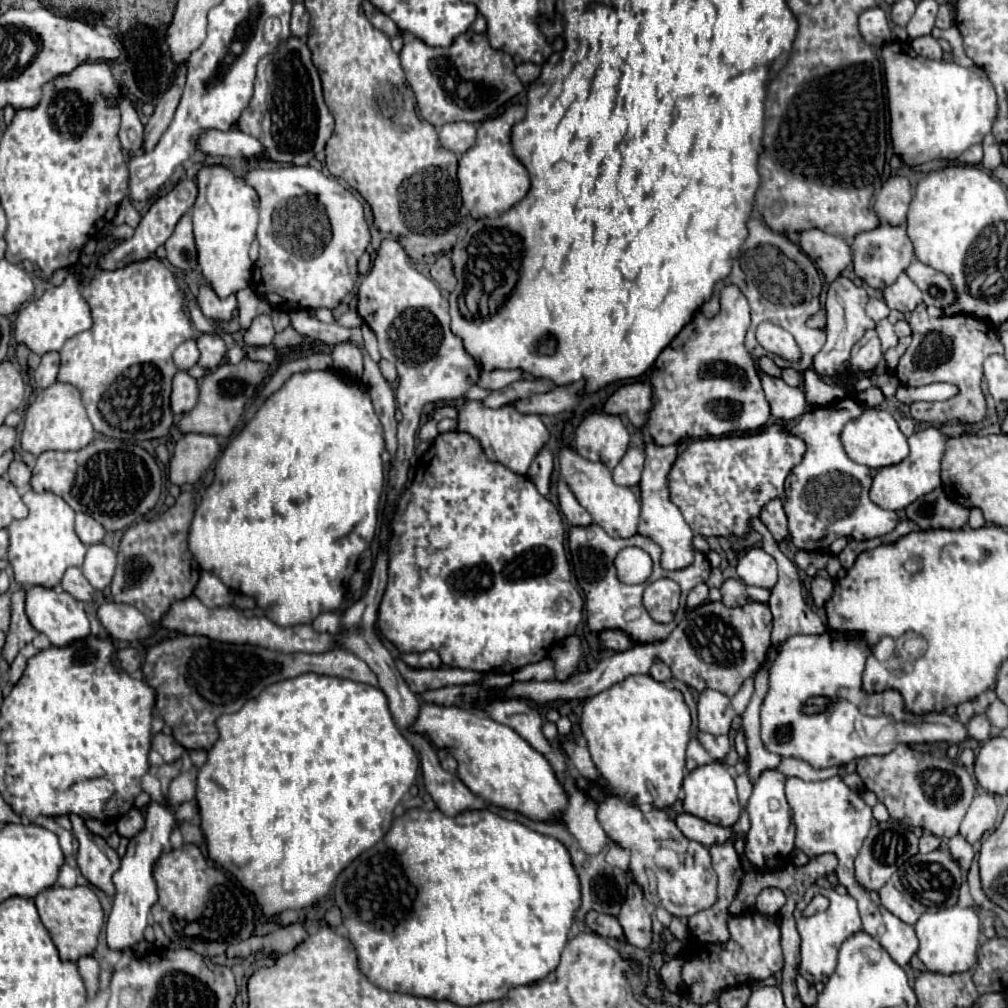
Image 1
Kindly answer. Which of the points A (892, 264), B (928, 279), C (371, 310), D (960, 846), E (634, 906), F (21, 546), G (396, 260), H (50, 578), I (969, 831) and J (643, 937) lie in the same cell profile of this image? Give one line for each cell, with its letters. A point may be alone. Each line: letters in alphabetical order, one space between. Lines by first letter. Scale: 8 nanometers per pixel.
A
B
C G
D
E J
F H
I

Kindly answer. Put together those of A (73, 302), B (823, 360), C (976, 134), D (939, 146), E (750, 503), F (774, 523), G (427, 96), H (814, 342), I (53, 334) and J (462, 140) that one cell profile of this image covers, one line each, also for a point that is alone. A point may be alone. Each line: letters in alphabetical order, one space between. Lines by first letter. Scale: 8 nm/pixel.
A I
B
C D
E
F
G
H
J

